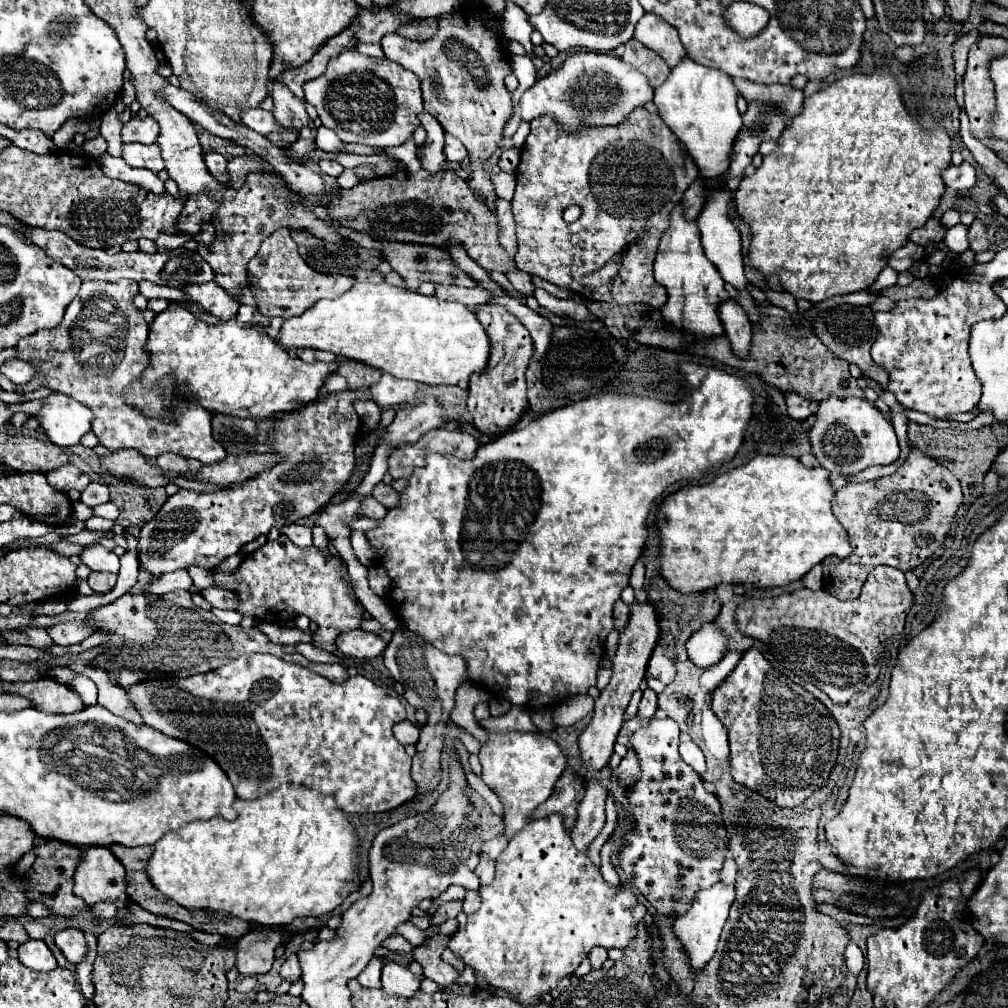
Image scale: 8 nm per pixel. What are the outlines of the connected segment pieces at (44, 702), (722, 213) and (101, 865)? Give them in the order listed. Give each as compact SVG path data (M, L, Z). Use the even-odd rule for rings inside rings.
M42 677L28 683L14 683L6 687L8 693L28 697L38 709L46 713L78 713L84 709L80 695L70 687L62 685L50 677Z
M720 189L720 193L716 193L716 197L712 197L712 201L708 201L708 209L704 209L704 213L698 217L698 227L702 233L702 247L706 257L716 265L716 269L720 271L722 279L730 285L734 285L736 289L740 289L740 297L736 299L748 313L750 321L756 323L760 319L760 315L756 313L754 307L754 299L750 297L750 293L746 291L748 279L744 277L744 265L742 265L742 245L740 245L740 231L734 227L732 219L728 217L728 207L730 207L730 191L728 189Z
M86 845L80 847L82 859L74 873L74 893L88 905L112 899L118 907L126 907L130 901L124 889L124 867L112 855L108 847Z

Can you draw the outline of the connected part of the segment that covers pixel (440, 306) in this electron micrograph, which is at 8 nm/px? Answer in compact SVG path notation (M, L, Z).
M386 281L374 285L374 283L356 283L350 291L346 291L344 295L340 295L338 299L322 299L318 301L312 309L304 311L300 317L292 317L288 321L284 321L282 329L280 329L280 337L278 341L286 347L286 349L300 349L300 347L312 347L312 349L322 349L322 351L332 351L336 355L344 355L344 357L350 357L350 359L356 359L360 363L366 363L366 365L372 365L376 369L382 369L384 373L392 373L394 377L404 377L404 379L412 379L412 381L418 381L418 383L426 383L426 385L458 385L460 381L468 381L472 373L480 373L488 367L488 359L490 359L490 339L488 339L488 333L486 329L480 325L480 321L476 319L476 315L460 301L444 301L444 299L438 299L436 295L422 295L418 291L410 291L406 287L396 287L396 285L390 285Z

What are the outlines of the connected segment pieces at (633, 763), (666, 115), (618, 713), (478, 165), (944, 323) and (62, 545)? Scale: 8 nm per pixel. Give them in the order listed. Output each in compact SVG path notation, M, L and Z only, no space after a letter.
M628 749L626 757L622 759L622 763L618 765L618 769L612 771L626 787L632 787L638 779L640 779L640 763L638 763L638 755L634 753L634 749Z
M688 55L672 67L668 79L654 89L654 103L660 111L660 117L674 135L686 145L688 153L700 167L700 175L722 173L728 169L728 149L732 149L732 141L742 127L742 119L736 107L740 91L734 79L712 67L704 67L690 59Z
M634 601L630 605L628 625L620 631L618 649L612 659L614 667L612 667L610 683L600 691L600 697L596 699L596 705L594 705L594 717L592 717L590 725L586 727L586 731L580 735L580 757L592 769L602 769L608 763L612 749L614 749L614 743L616 743L616 735L618 735L622 721L624 721L624 711L630 703L632 693L644 681L646 665L648 665L648 659L650 659L654 647L658 645L658 637L660 637L658 615L656 615L652 603L650 601Z
M472 7L440 15L438 33L422 43L388 33L382 37L382 49L390 61L400 63L420 79L424 111L464 143L472 159L468 183L494 209L496 193L482 163L502 143L502 129L512 115L512 95L504 87L504 77L510 73L510 59L500 47L500 39L480 25L480 11L484 9Z
M946 273L940 279L936 297L896 301L890 311L874 313L878 337L872 345L872 359L888 369L888 389L898 403L934 419L946 419L960 411L966 413L978 405L982 383L970 365L968 333L972 323L998 319L1004 307L990 285Z
M66 540L56 542L55 544L52 543L51 547L58 554L64 555L66 557L71 557L74 555L80 555L84 549L83 546L81 546L79 544L74 544L74 543L68 542Z

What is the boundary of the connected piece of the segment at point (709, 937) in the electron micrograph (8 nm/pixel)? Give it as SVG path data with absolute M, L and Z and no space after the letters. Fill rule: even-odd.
M718 881L716 885L698 891L692 899L692 909L674 921L674 933L676 933L676 937L680 937L684 949L690 957L692 969L702 969L710 961L710 957L716 953L720 933L728 919L728 911L734 903L734 897L736 897L734 885L724 885L722 881Z

